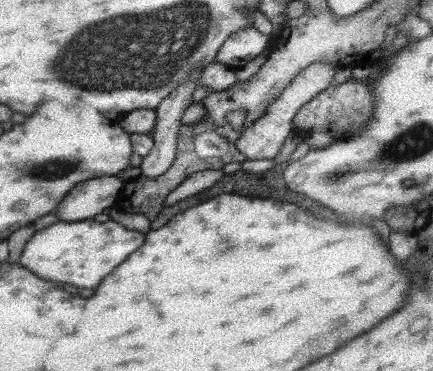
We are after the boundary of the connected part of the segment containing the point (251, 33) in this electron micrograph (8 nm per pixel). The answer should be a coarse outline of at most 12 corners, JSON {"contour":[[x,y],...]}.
{"contour":[[254,27],[223,42],[215,61],[241,68],[269,47]]}

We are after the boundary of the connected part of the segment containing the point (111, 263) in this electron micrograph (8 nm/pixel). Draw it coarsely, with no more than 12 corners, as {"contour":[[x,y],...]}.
{"contour":[[111,219],[57,222],[17,264],[43,280],[97,288],[145,234]]}

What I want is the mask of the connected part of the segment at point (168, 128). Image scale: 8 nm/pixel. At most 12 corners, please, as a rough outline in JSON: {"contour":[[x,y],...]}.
{"contour":[[202,68],[155,108],[152,147],[140,174],[155,178],[173,162],[177,128]]}

